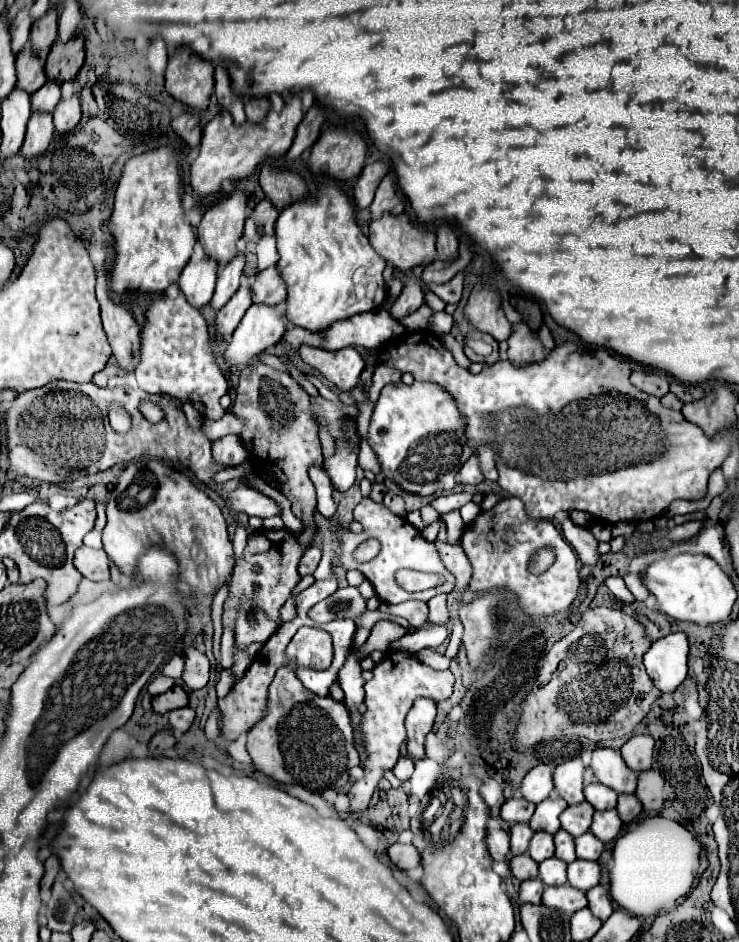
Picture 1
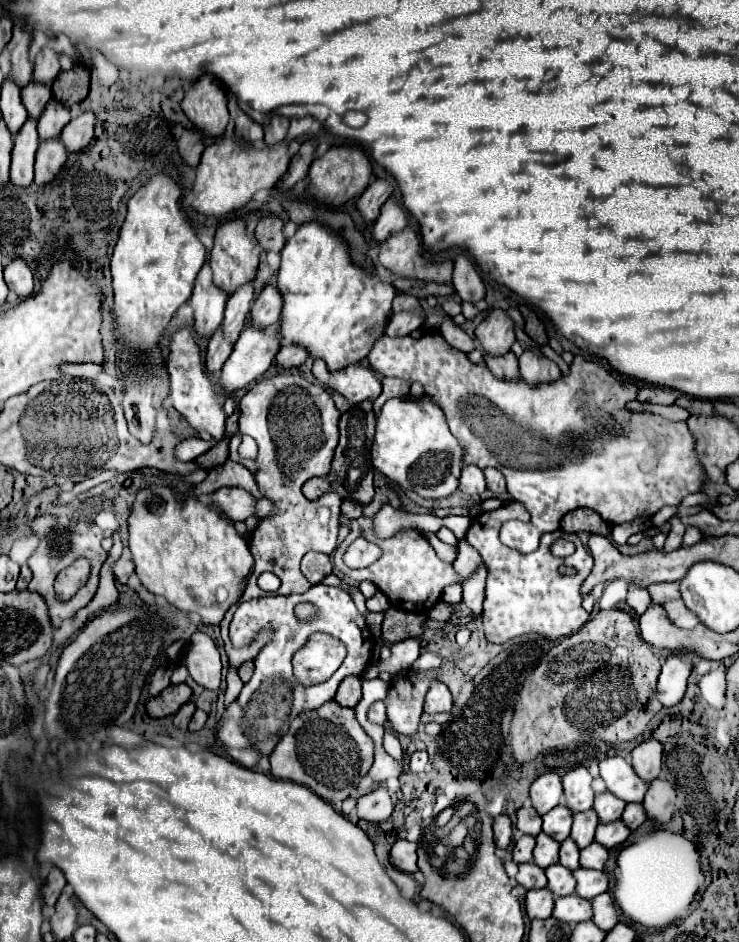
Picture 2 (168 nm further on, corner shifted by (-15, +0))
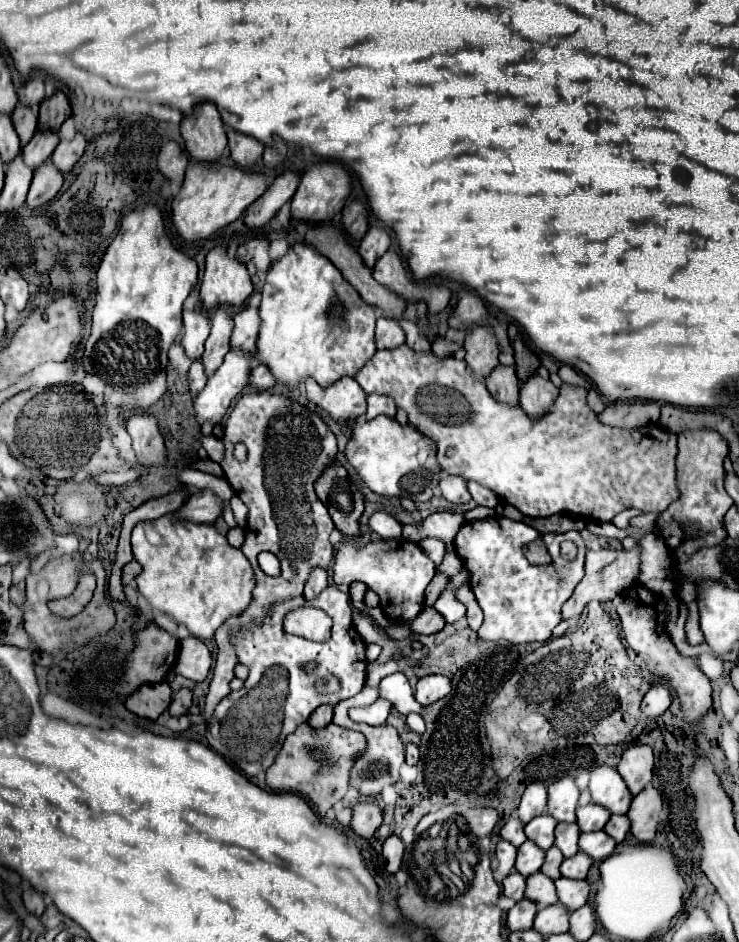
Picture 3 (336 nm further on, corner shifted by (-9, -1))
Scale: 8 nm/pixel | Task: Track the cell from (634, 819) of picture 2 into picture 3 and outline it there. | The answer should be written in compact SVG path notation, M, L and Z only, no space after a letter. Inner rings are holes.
M612 816L610 822L606 822L606 826L604 826L604 832L610 834L616 842L622 842L626 838L628 830L630 830L630 822L626 816Z

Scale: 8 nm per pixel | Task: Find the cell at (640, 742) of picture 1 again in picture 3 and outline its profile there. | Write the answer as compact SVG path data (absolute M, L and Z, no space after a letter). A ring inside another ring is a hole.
M630 746L618 764L618 774L624 778L634 796L652 780L652 770L654 754L650 746Z

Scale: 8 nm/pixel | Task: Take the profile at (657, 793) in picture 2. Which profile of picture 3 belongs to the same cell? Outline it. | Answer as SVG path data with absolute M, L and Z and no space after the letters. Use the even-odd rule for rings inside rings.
M646 786L638 796L632 798L626 816L630 820L630 832L638 842L648 844L654 840L660 810L662 810L662 796L654 786Z

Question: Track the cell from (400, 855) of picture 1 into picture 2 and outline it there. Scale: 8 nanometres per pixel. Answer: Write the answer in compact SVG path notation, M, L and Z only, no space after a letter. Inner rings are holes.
M398 839L390 851L390 861L394 867L406 873L416 873L418 871L418 855L416 855L418 843L410 843L406 839Z

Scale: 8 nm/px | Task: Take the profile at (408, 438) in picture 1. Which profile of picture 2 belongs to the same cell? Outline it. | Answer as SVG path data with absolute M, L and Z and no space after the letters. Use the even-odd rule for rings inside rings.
M422 395L418 399L396 397L384 403L376 419L376 435L370 459L372 465L390 481L396 481L402 489L414 491L420 497L442 499L452 495L456 489L464 491L466 495L478 497L486 491L484 471L480 471L480 467L466 465L462 469L464 447L456 441L456 437L452 437L442 409L434 401L430 401L428 395Z

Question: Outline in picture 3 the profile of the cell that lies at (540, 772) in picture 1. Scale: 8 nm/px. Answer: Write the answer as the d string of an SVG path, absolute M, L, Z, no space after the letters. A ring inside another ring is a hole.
M534 782L524 790L518 806L518 818L522 820L522 824L528 824L532 818L546 812L546 798L548 792L540 782Z

